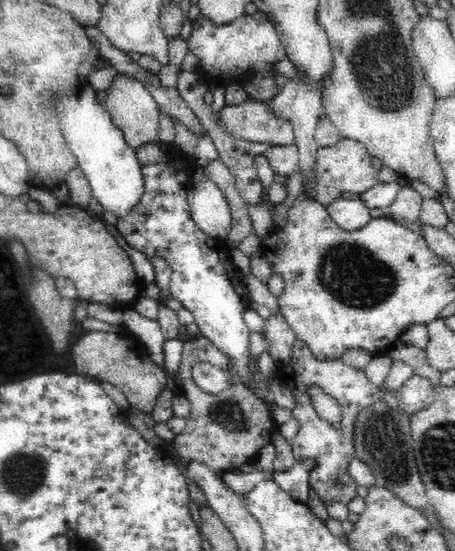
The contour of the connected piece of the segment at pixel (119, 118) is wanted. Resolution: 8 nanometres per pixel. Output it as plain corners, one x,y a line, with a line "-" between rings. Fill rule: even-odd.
117,73
113,83
107,89
107,101
105,107
109,109
111,117
113,117
113,125
117,125
123,133
125,133
125,141
129,143
129,147
137,153
137,149
145,143
157,143
159,145
159,109
157,109
157,101
151,95
151,91
135,77
125,75
125,73

